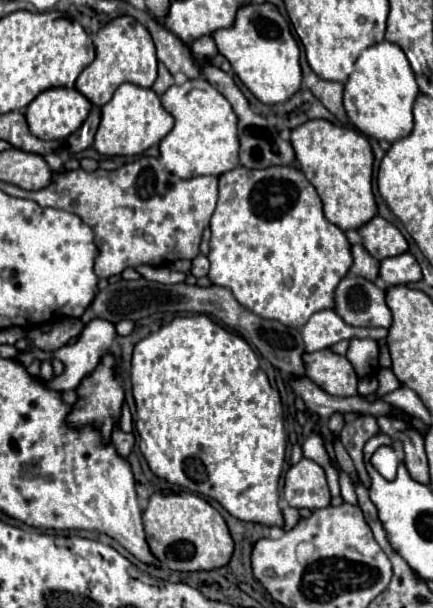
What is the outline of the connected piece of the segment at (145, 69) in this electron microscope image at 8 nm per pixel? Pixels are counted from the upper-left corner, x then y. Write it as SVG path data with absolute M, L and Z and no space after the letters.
M118 16L110 24L102 26L94 36L96 46L96 60L82 70L82 74L76 80L76 90L82 92L94 106L104 106L114 90L124 84L132 82L144 88L150 88L158 74L158 62L156 62L156 46L152 46L152 36L140 22L136 22L132 16Z

